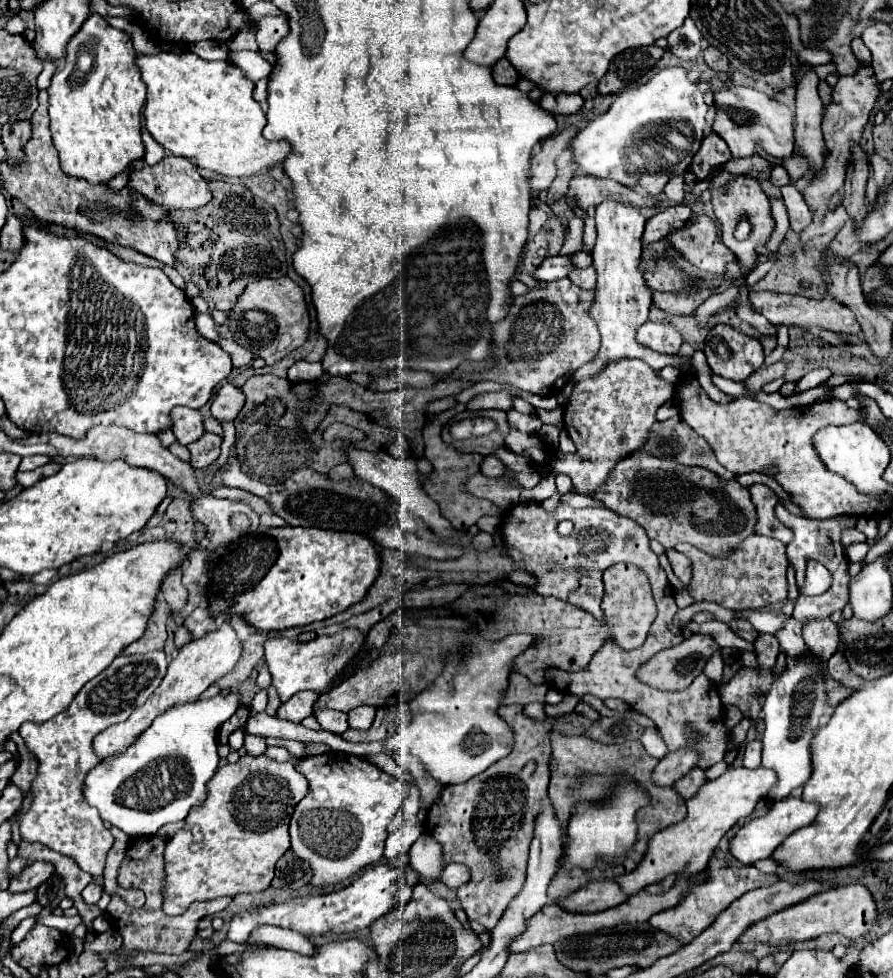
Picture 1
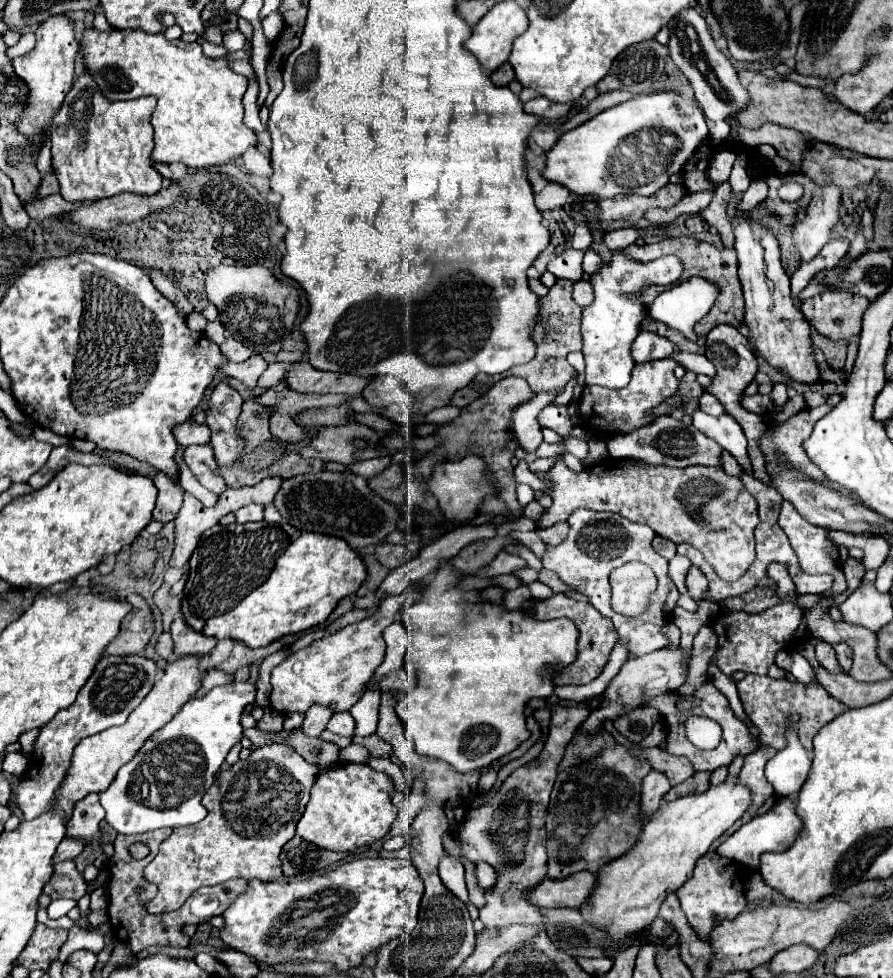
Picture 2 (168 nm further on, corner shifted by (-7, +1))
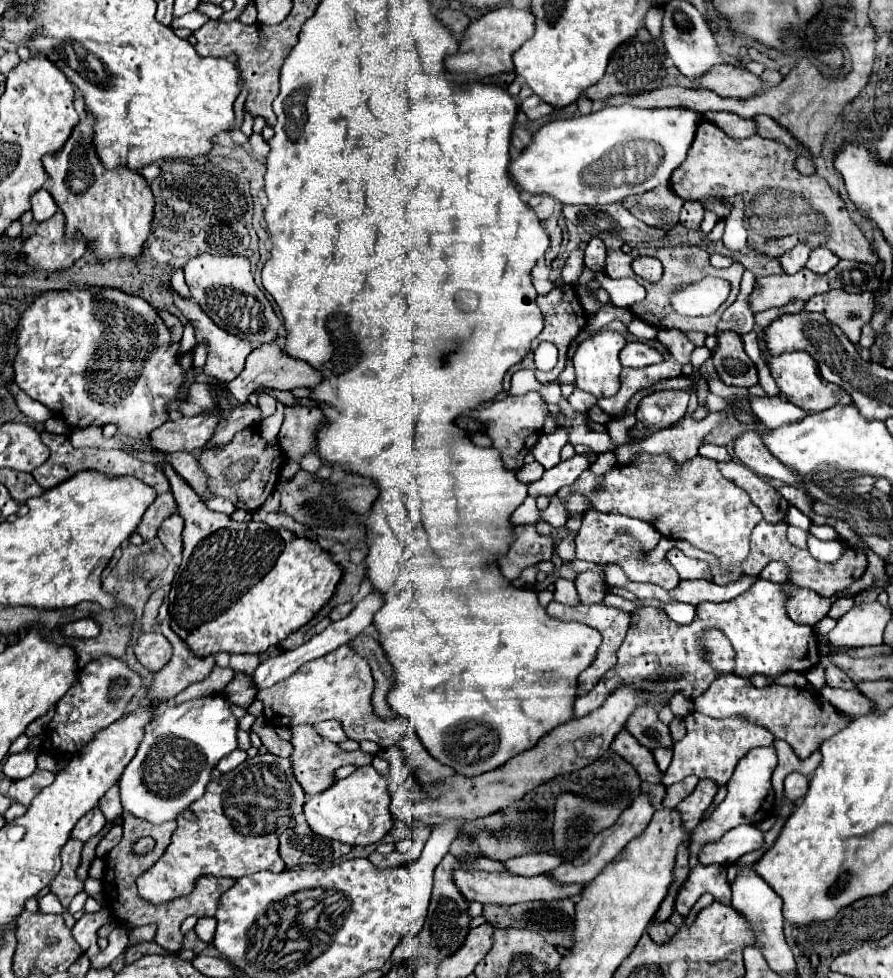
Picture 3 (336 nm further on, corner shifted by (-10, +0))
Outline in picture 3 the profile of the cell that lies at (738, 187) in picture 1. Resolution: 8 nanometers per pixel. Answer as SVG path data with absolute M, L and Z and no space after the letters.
M783 353L781 357L775 357L773 361L769 361L769 369L771 369L771 375L781 391L781 395L801 407L803 411L807 413L821 413L833 405L851 405L851 397L839 387L839 385L833 385L829 381L825 381L817 369L817 363L813 361L813 357L809 357L809 353Z

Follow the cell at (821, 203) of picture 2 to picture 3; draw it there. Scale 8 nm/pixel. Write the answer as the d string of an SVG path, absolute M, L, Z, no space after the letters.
M799 243L791 251L787 251L785 255L781 255L779 257L779 263L781 263L783 273L795 275L797 271L801 271L805 267L807 259L809 259L809 253L811 253L811 249L805 243Z

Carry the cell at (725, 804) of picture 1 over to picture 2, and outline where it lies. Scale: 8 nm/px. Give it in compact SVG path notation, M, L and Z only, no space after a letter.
M730 780L710 786L702 794L662 802L646 822L638 844L626 856L612 860L610 866L606 864L606 868L598 874L598 888L594 890L594 896L590 896L590 902L580 908L584 920L598 928L606 922L608 936L616 944L622 944L630 932L648 926L658 916L662 900L690 878L698 858L708 852L710 844L720 838L750 808L750 804L750 788L740 782L730 784Z

